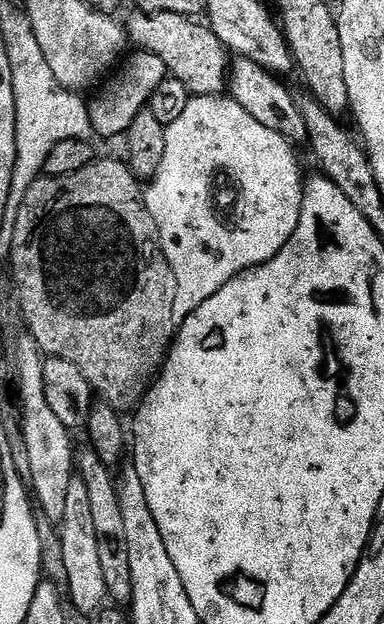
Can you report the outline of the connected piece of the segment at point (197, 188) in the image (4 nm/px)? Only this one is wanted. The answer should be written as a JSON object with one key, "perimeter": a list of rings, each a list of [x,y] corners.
{"perimeter":[[[229,95],[188,98],[181,114],[168,122],[167,151],[163,151],[163,163],[151,178],[145,194],[151,215],[161,236],[161,249],[175,271],[177,294],[175,295],[175,319],[183,322],[219,287],[244,269],[254,269],[273,256],[288,241],[301,218],[306,178],[301,178],[301,165],[289,138],[267,127]]]}

